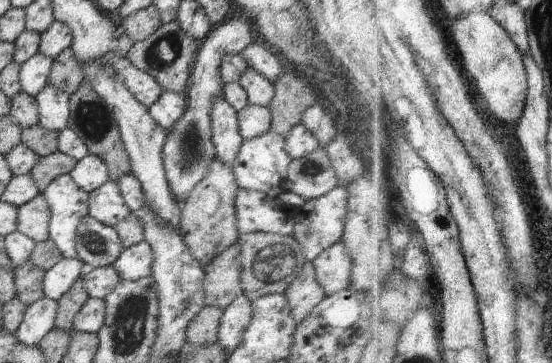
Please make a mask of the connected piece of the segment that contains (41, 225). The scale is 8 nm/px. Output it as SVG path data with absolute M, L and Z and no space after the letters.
M39 193L32 201L19 207L16 227L26 237L42 242L49 238L49 221L48 203L44 195Z

